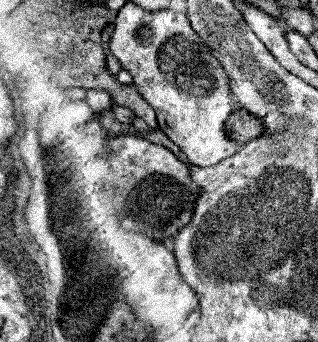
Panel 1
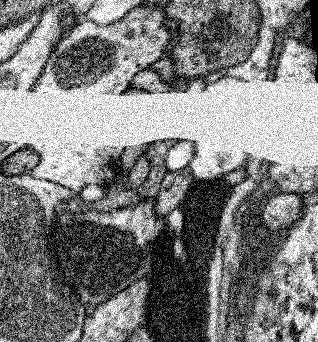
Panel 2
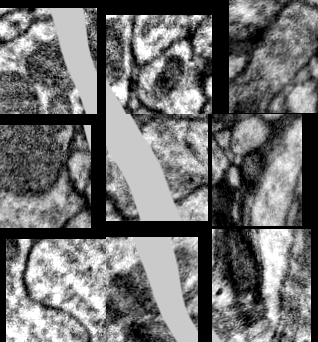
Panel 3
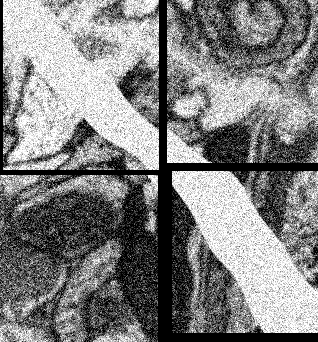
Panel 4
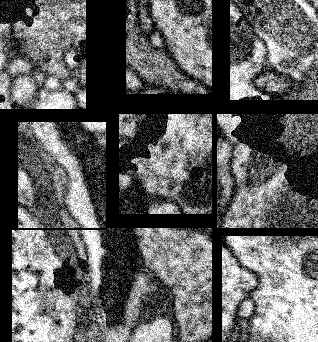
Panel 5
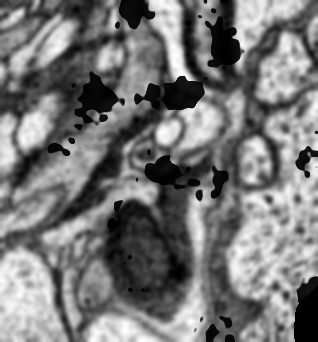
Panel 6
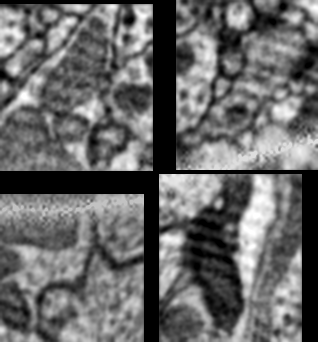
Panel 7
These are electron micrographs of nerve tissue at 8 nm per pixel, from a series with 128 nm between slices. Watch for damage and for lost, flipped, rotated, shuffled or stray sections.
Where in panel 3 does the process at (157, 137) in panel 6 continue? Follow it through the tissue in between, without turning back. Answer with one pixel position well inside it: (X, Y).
(304, 99)

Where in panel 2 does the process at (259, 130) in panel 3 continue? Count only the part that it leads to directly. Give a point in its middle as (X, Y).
(173, 188)

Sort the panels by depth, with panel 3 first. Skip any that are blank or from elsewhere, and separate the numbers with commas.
3, 7, 5, 1, 2, 4, 6

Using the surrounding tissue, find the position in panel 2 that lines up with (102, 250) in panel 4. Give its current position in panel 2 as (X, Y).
(115, 299)

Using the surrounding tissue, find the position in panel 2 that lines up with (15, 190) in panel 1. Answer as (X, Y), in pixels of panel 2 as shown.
(262, 214)

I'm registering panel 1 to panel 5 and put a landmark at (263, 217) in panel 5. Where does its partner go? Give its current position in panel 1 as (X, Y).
(215, 225)

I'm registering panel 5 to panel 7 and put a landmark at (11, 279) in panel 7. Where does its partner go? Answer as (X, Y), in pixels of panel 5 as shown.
(309, 213)

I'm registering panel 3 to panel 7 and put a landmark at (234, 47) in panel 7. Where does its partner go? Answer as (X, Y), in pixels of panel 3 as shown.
(253, 25)

